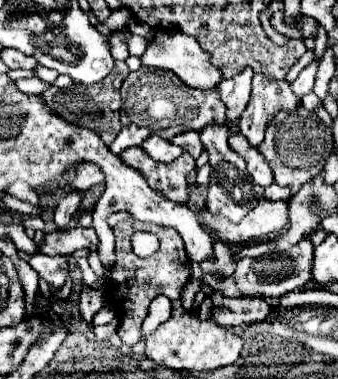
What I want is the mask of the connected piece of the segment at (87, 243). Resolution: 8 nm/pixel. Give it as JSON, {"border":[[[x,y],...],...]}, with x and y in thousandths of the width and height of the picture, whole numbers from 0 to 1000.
{"border":[[[222,596],[204,607],[169,607],[169,612],[133,617],[121,665],[145,670],[145,675],[198,675],[198,670],[216,670],[222,660],[257,660],[275,718],[287,728],[305,728],[311,702],[299,697],[299,686],[287,675],[287,649],[293,649],[293,633],[287,633],[275,596],[263,596],[263,602]]]}

